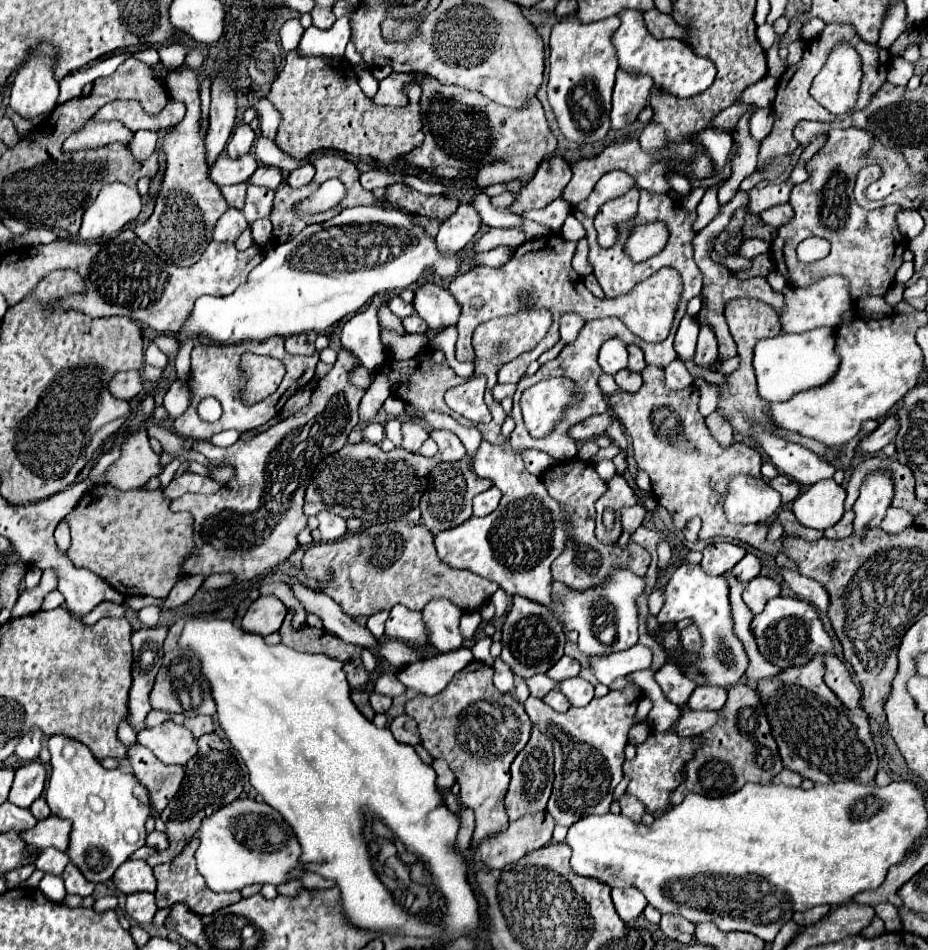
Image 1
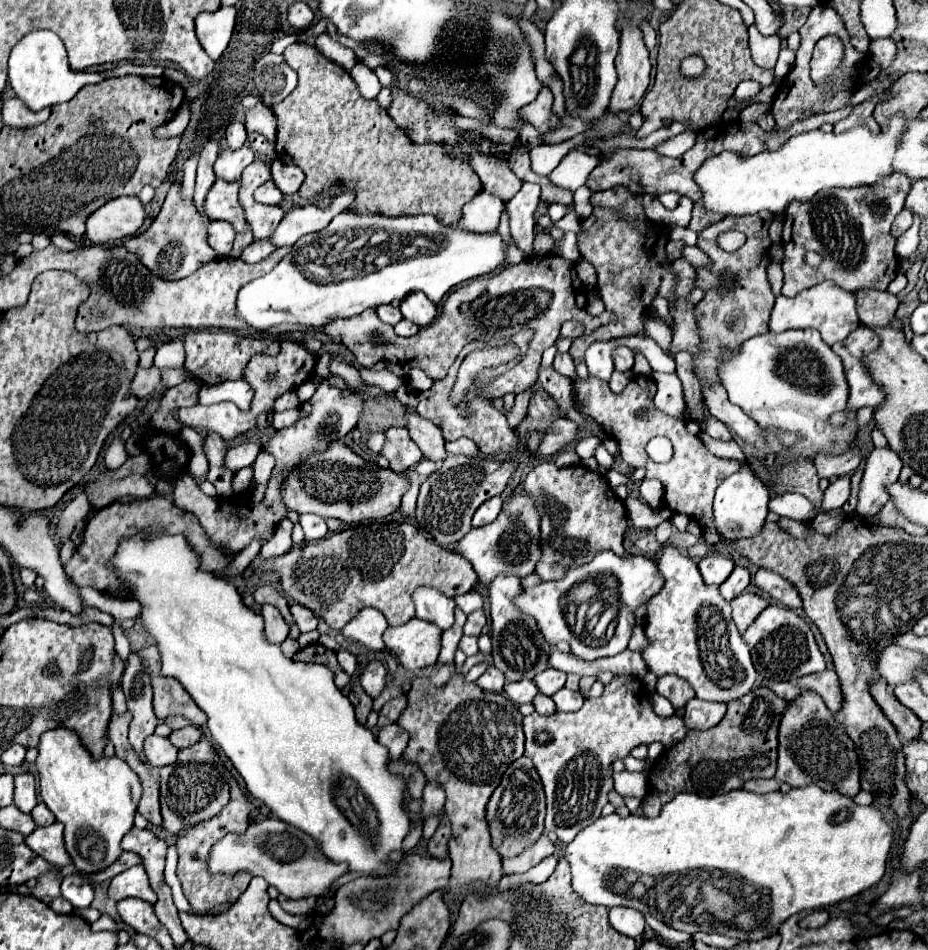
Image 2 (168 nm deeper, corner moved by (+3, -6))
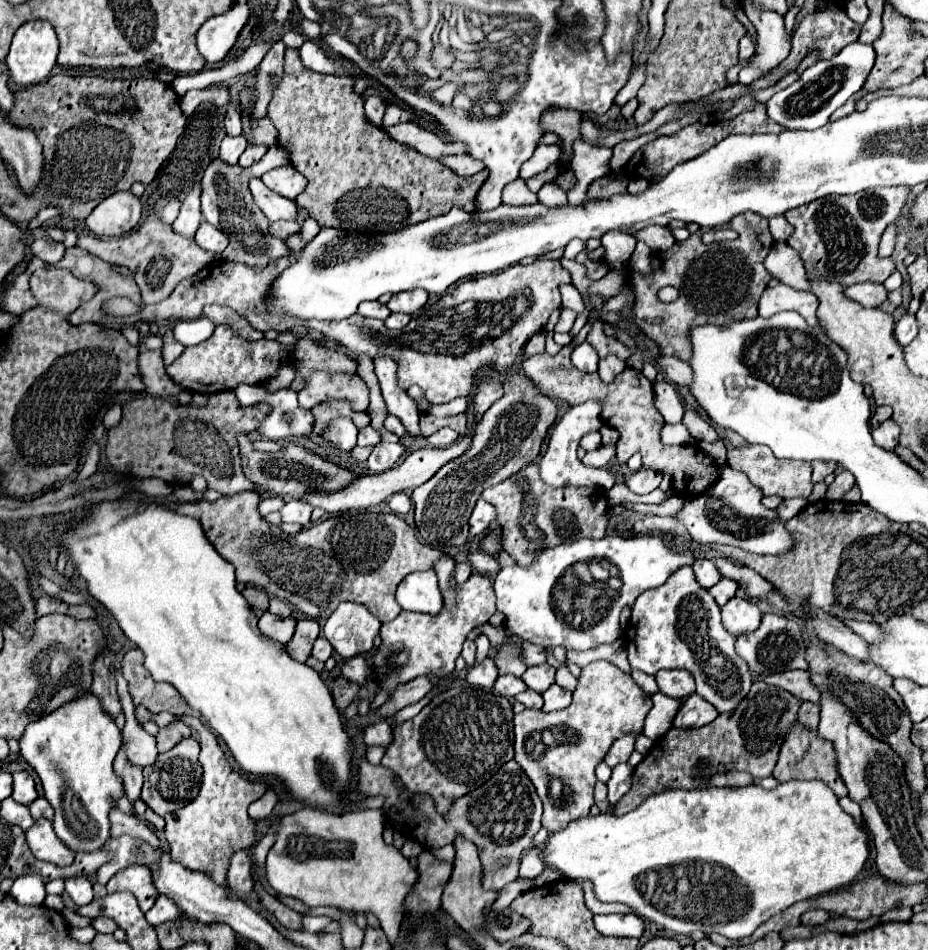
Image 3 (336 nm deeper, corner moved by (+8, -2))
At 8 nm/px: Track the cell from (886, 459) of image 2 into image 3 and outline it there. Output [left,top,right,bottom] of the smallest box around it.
[872,420,900,450]

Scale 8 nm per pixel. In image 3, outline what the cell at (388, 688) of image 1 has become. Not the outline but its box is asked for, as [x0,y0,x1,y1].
[342,656,368,686]

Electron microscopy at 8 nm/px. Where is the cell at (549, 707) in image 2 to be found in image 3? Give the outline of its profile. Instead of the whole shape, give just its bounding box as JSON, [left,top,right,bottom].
[514,690,542,710]

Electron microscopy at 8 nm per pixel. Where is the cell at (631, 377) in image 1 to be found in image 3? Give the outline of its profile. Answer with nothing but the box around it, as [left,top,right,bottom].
[598,354,626,382]

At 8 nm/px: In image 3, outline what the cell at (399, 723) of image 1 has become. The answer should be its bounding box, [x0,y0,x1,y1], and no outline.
[364,720,392,746]

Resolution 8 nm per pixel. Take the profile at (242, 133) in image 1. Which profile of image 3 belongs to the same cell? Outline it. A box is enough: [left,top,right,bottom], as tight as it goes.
[224,100,242,136]

